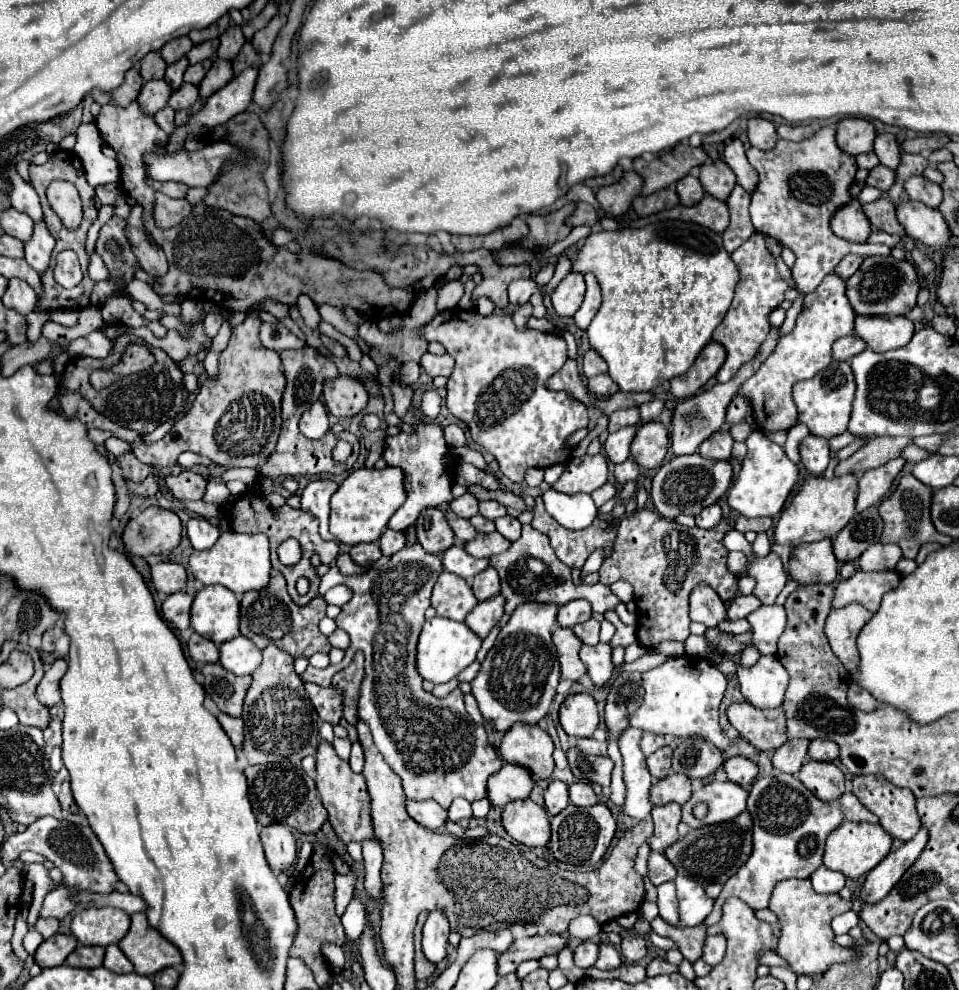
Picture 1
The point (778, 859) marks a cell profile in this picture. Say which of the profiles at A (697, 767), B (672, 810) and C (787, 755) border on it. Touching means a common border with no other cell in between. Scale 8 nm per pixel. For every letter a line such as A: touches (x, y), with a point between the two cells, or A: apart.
A: apart
B: apart
C: touches (785, 772)

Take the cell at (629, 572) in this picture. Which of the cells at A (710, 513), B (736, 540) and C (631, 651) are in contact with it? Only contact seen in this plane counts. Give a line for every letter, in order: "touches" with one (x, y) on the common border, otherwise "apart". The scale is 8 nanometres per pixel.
A: touches (709, 528)
B: touches (723, 540)
C: touches (641, 644)

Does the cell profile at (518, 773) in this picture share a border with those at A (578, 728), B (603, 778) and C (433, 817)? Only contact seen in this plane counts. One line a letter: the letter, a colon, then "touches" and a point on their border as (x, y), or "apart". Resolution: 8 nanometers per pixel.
A: apart
B: apart
C: apart

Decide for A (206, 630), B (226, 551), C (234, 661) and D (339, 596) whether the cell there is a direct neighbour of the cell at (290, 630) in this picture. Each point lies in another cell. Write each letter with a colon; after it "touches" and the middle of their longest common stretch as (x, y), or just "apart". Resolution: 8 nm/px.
A: touches (239, 615)
B: touches (262, 589)
C: touches (251, 641)
D: touches (324, 598)

